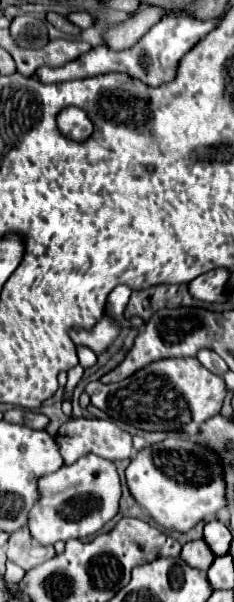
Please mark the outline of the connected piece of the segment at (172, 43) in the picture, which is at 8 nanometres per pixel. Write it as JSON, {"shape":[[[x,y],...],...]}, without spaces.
{"shape":[[[162,17],[132,49],[126,51],[112,51],[108,47],[94,47],[82,57],[78,57],[72,63],[66,63],[64,67],[40,67],[36,73],[42,83],[62,83],[62,81],[72,81],[72,79],[86,79],[86,77],[96,77],[100,73],[128,73],[134,79],[140,79],[148,85],[162,85],[168,83],[176,77],[176,69],[180,59],[200,41],[204,39],[218,21],[200,21],[200,19],[190,19],[190,17]]]}

